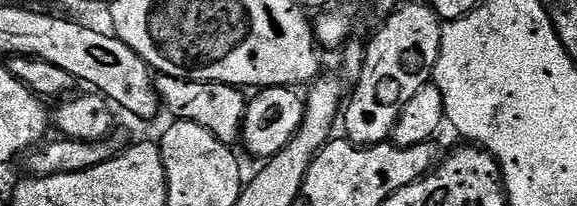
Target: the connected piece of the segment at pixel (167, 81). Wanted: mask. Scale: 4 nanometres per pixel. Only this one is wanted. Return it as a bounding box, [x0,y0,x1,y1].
[154,75,249,146]

